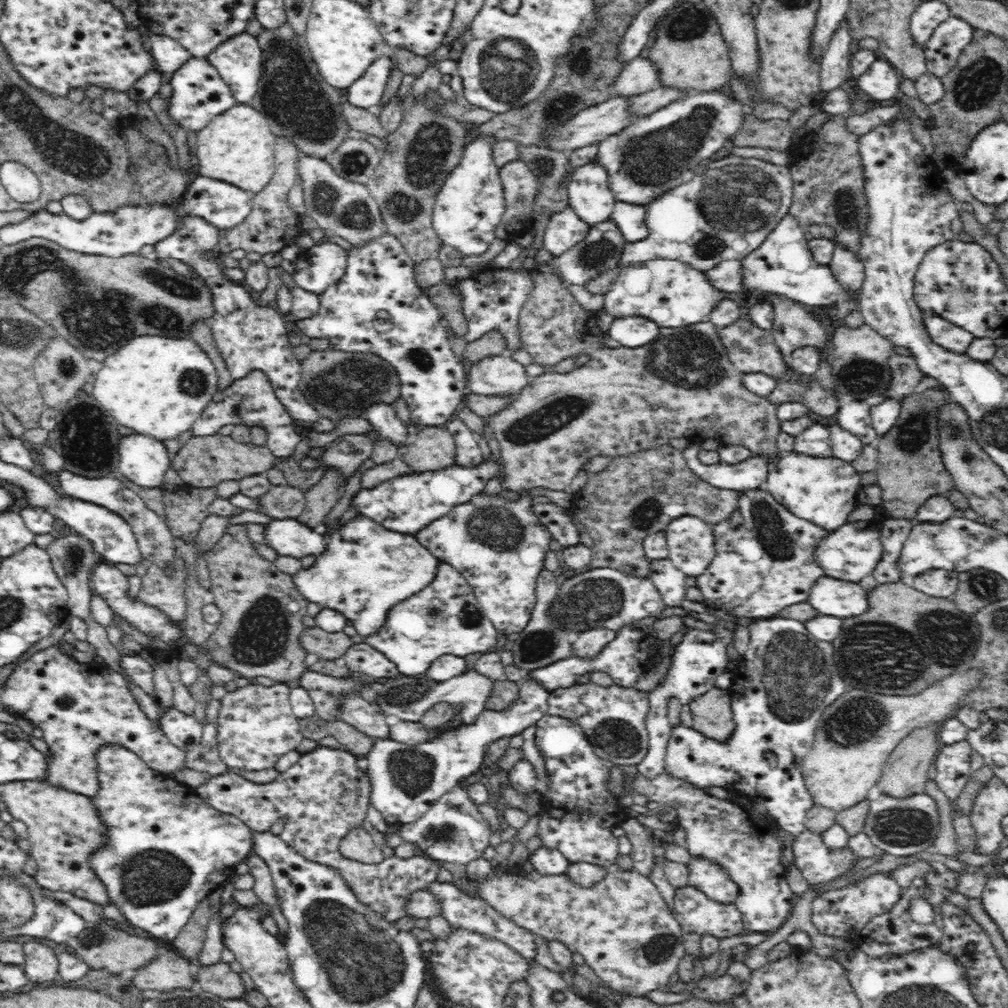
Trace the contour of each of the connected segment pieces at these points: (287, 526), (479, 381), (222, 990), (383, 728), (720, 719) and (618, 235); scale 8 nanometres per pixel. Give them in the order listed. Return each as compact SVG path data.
M274 519L264 529L264 543L280 556L318 560L328 550L328 538L321 529L305 526L297 519Z
M505 353L496 356L486 356L480 362L470 364L468 371L468 388L474 394L482 396L488 395L509 395L514 393L516 396L522 392L529 384L530 377L526 374L525 366L516 359L506 355Z
M224 961L211 965L200 965L195 978L202 991L210 992L211 996L218 998L242 998L246 992L240 975Z
M348 693L339 700L339 718L373 739L390 739L385 715L358 693Z
M712 687L708 692L692 699L688 705L692 713L692 727L701 737L720 742L733 734L735 719L731 695L726 689Z
M610 218L603 223L590 226L584 241L580 241L578 245L574 245L563 255L554 258L550 262L550 265L557 268L565 282L576 284L576 286L584 286L590 280L594 280L594 278L600 276L600 274L616 269L626 244L627 242L623 237L622 231Z

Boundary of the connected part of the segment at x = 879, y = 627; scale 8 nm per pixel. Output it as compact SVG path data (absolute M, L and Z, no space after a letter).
M899 581L879 584L868 591L868 602L872 602L872 606L868 606L868 614L846 618L838 640L832 642L836 650L836 666L840 666L840 674L848 678L850 688L862 688L868 692L894 696L915 695L956 673L963 665L971 665L975 650L980 646L980 629L972 618L974 615L960 612L954 604L955 601L926 596L922 591L914 590Z

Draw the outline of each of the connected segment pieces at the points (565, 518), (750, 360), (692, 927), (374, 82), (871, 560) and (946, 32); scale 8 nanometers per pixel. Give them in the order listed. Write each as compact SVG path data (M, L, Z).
M536 503L535 512L540 518L540 523L548 528L561 548L580 544L580 534L572 521L568 510L555 503Z
M746 315L728 326L717 327L717 331L725 346L728 358L740 373L762 373L778 381L782 380L782 376L788 372L786 363L784 363L784 355L780 352L769 330L756 326L748 320Z
M692 885L675 890L673 914L685 933L710 934L710 936L722 939L743 934L746 929L735 904L717 904L716 900L708 898L706 894Z
M391 56L378 58L368 72L344 90L344 101L356 107L375 109L380 104L394 66Z
M850 522L830 531L830 537L819 546L816 552L817 562L824 569L824 575L837 580L858 583L870 572L875 572L879 562L883 560L884 546L880 530L876 530L874 522Z
M951 17L938 26L924 50L928 73L945 76L956 64L960 53L972 41L974 27L958 17Z

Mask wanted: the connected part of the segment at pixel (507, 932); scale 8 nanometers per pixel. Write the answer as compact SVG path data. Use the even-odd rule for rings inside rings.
M434 882L428 886L428 892L431 892L441 904L441 916L444 917L454 927L462 927L468 931L482 933L492 937L502 943L510 945L512 950L518 951L522 957L534 959L536 956L536 945L532 934L524 934L524 928L518 926L515 922L502 916L496 909L493 909L484 899L470 897L467 893L460 891L452 883Z

